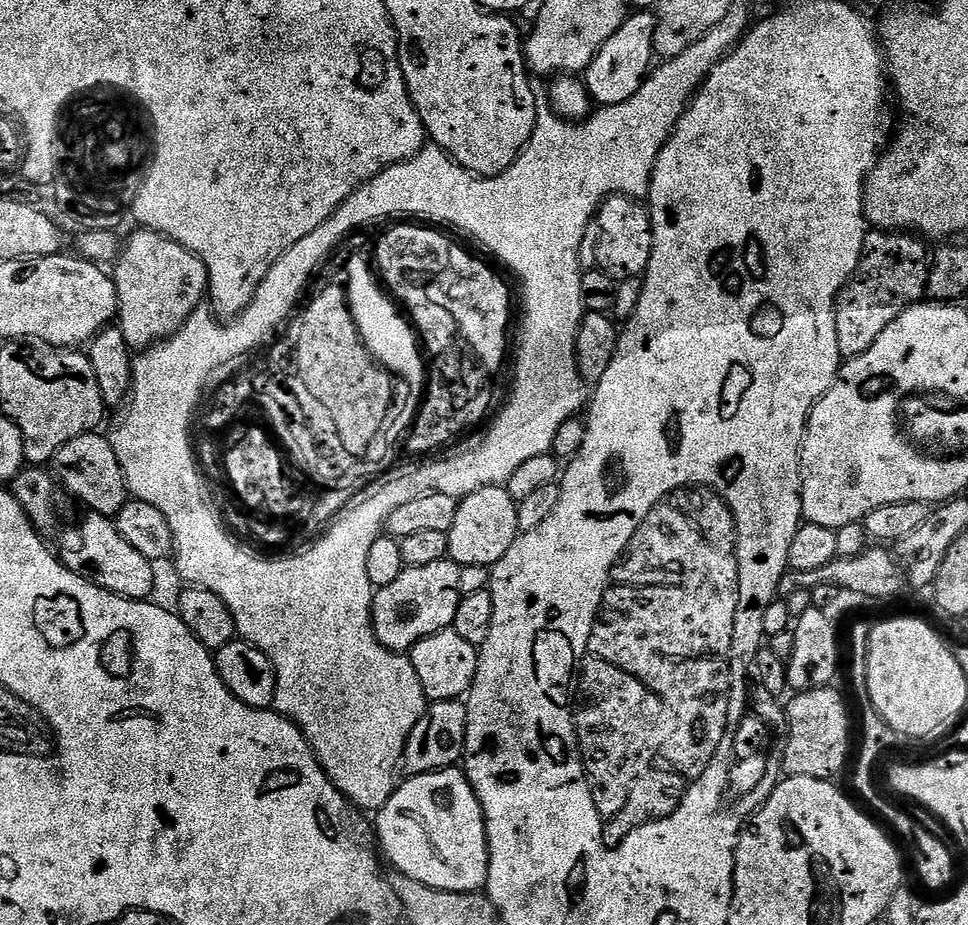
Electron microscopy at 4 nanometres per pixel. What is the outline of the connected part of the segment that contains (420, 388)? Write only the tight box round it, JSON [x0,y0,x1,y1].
[346,250,426,402]

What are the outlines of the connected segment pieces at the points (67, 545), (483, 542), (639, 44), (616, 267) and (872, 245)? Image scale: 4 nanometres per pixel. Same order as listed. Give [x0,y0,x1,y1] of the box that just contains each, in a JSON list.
[[59,512,156,601],[448,486,521,569],[586,11,656,105],[594,196,652,282],[836,230,930,357]]

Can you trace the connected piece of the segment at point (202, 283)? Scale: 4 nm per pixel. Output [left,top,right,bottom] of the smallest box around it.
[110,231,208,350]

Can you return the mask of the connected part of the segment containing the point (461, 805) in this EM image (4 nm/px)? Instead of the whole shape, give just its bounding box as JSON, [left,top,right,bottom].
[374,769,488,893]

